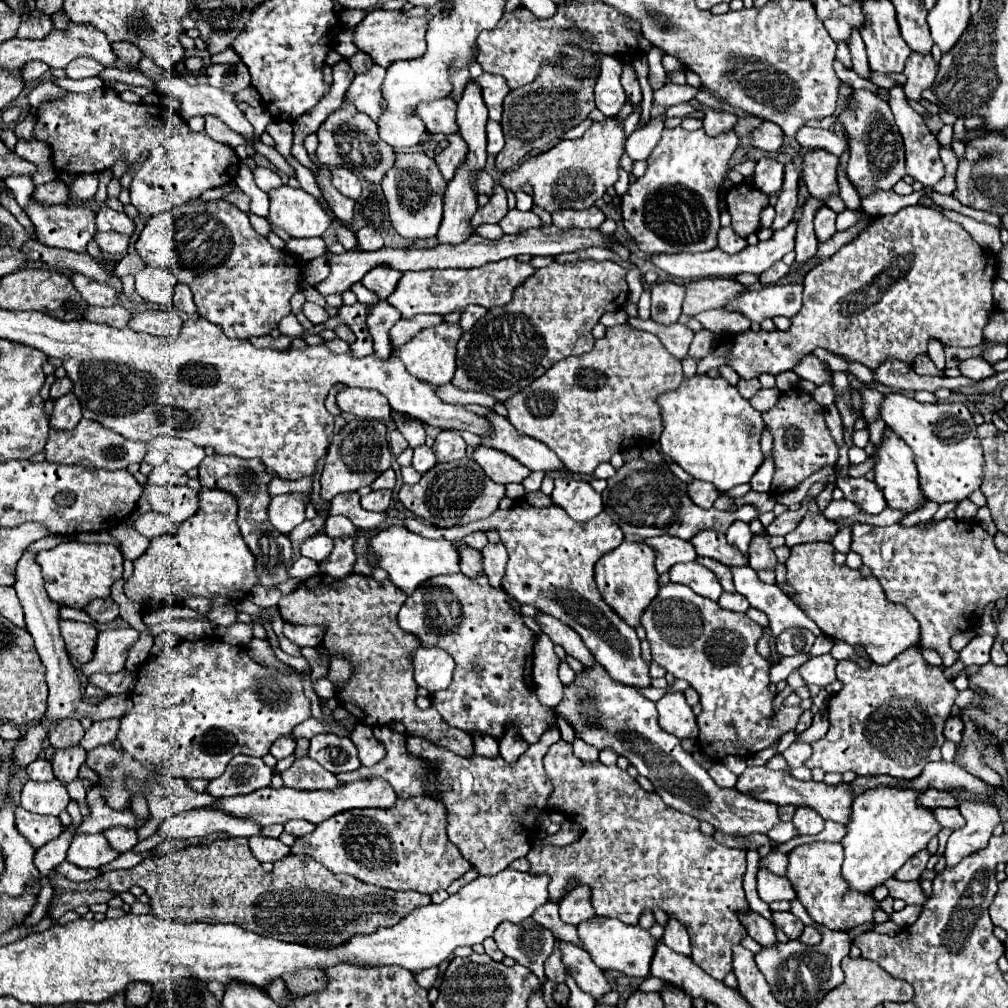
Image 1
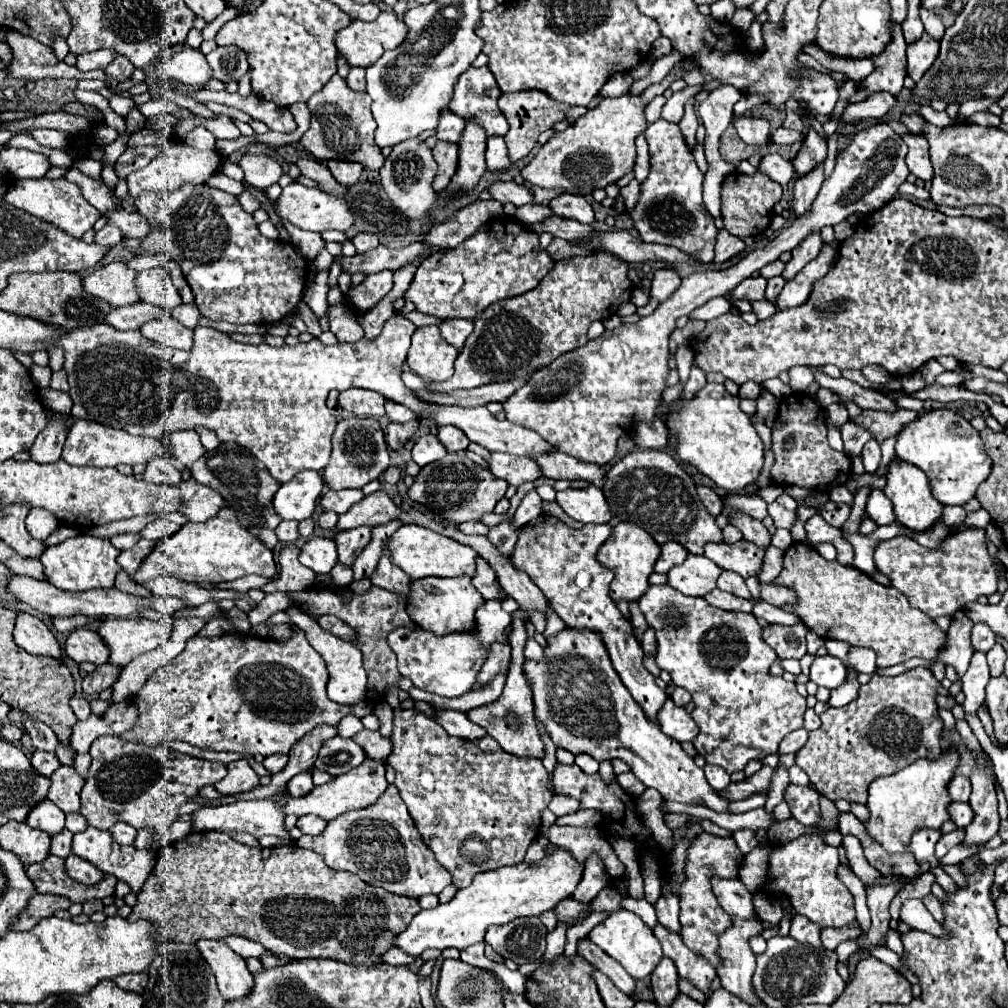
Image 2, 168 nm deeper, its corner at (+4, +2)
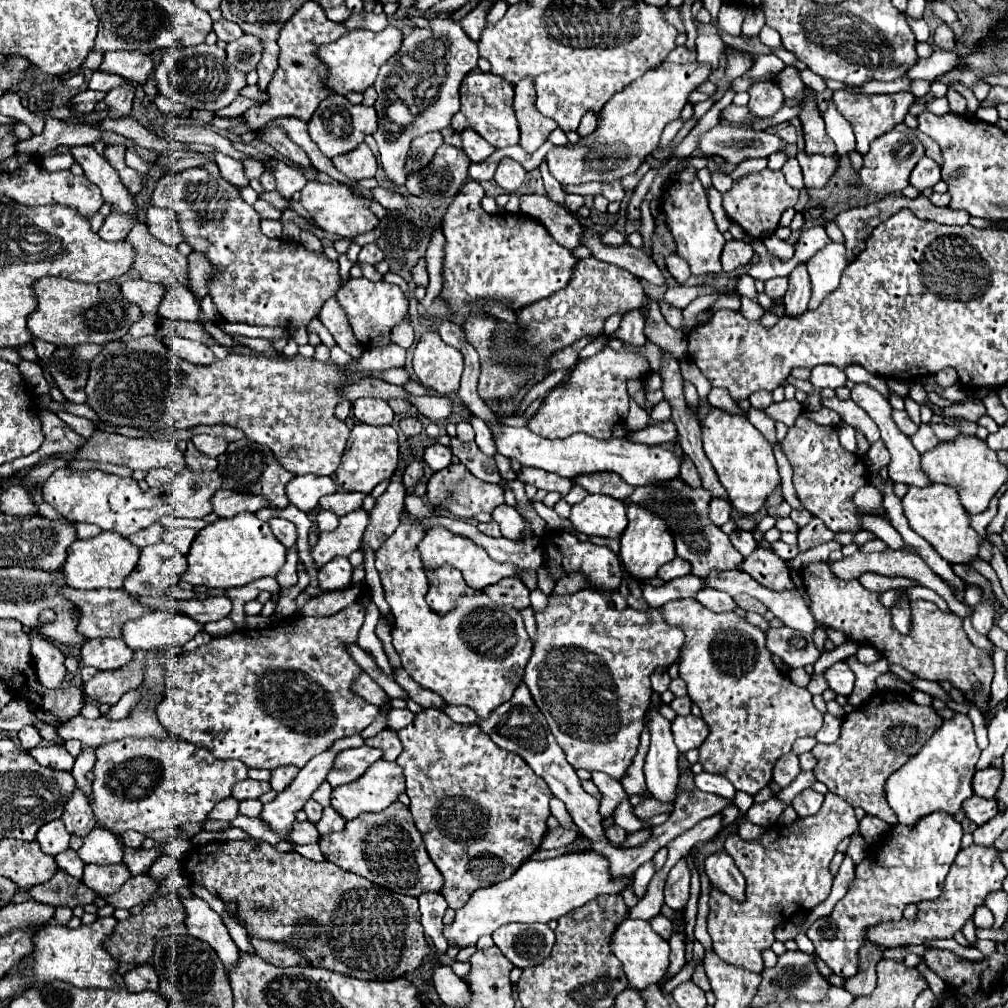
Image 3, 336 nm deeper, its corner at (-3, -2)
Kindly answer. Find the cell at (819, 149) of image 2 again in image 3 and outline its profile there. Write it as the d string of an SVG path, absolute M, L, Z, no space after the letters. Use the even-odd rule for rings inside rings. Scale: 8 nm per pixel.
M807 94L801 100L799 120L801 120L801 126L803 126L803 136L805 136L805 152L807 154L833 156L835 144L825 132L825 122L823 122L821 112L817 110L817 102L815 102L813 94Z

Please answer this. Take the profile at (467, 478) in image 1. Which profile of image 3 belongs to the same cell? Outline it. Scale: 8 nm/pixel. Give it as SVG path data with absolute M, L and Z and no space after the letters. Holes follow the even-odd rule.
M451 464L445 470L435 472L427 484L427 498L431 504L443 510L449 510L453 516L459 516L459 518L473 518L479 512L493 512L497 506L505 504L501 486L477 480L463 464Z

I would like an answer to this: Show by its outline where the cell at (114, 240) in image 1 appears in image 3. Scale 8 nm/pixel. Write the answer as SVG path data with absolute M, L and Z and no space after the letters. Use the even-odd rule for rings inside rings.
M111 212L105 218L105 222L103 222L101 230L99 230L99 236L103 240L123 240L129 234L129 230L133 228L135 222L137 222L137 212L133 212L133 214Z

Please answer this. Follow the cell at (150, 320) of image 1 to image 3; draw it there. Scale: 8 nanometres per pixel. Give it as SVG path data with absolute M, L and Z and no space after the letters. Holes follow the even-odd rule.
M167 338L165 340L169 344L169 348L183 360L197 364L197 366L207 366L215 362L215 356L211 352L209 346L195 342L195 340L187 340L187 338Z

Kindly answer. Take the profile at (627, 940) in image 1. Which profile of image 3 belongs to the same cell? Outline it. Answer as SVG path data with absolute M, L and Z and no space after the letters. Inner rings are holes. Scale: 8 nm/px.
M627 918L615 930L613 940L611 940L611 948L613 948L613 954L621 960L623 972L625 972L627 982L629 982L629 988L633 988L633 990L641 992L641 990L645 990L645 986L657 984L667 974L667 968L669 968L669 942L663 940L659 934L655 934L647 920Z

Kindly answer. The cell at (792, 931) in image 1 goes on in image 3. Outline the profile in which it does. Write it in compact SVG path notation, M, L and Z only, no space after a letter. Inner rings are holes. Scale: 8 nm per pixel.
M943 810L927 814L917 822L917 826L893 826L887 838L879 844L871 844L867 856L855 866L855 878L847 888L847 894L835 904L833 910L837 910L837 924L833 924L831 918L819 918L807 928L809 940L815 944L815 954L841 978L849 978L857 974L859 970L859 950L867 942L867 930L879 922L887 920L901 920L903 910L907 904L919 904L923 900L935 900L939 898L943 890L943 882L947 878L947 872L961 850L961 824L953 818L953 814L945 814Z

